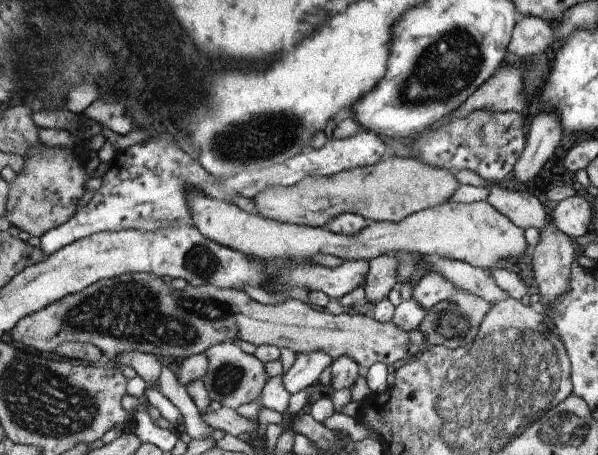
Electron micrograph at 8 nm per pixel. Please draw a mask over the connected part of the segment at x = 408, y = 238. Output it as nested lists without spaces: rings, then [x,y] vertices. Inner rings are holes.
[[[191,190],[191,208],[195,212],[195,226],[211,240],[235,248],[247,256],[257,256],[261,260],[277,260],[277,258],[289,258],[299,260],[311,258],[315,254],[333,254],[339,256],[343,262],[351,260],[375,260],[383,254],[397,254],[397,252],[409,252],[423,256],[441,256],[445,260],[453,262],[465,262],[473,264],[477,268],[493,270],[501,260],[505,258],[523,258],[527,250],[527,238],[525,230],[521,230],[511,218],[501,214],[491,202],[475,202],[475,204],[445,204],[437,206],[419,214],[413,214],[411,218],[403,222],[369,222],[367,230],[363,230],[359,236],[343,236],[329,228],[309,228],[309,226],[295,226],[295,224],[283,224],[275,222],[271,218],[263,218],[261,214],[249,214],[243,212],[239,206],[207,198],[203,194]]]

